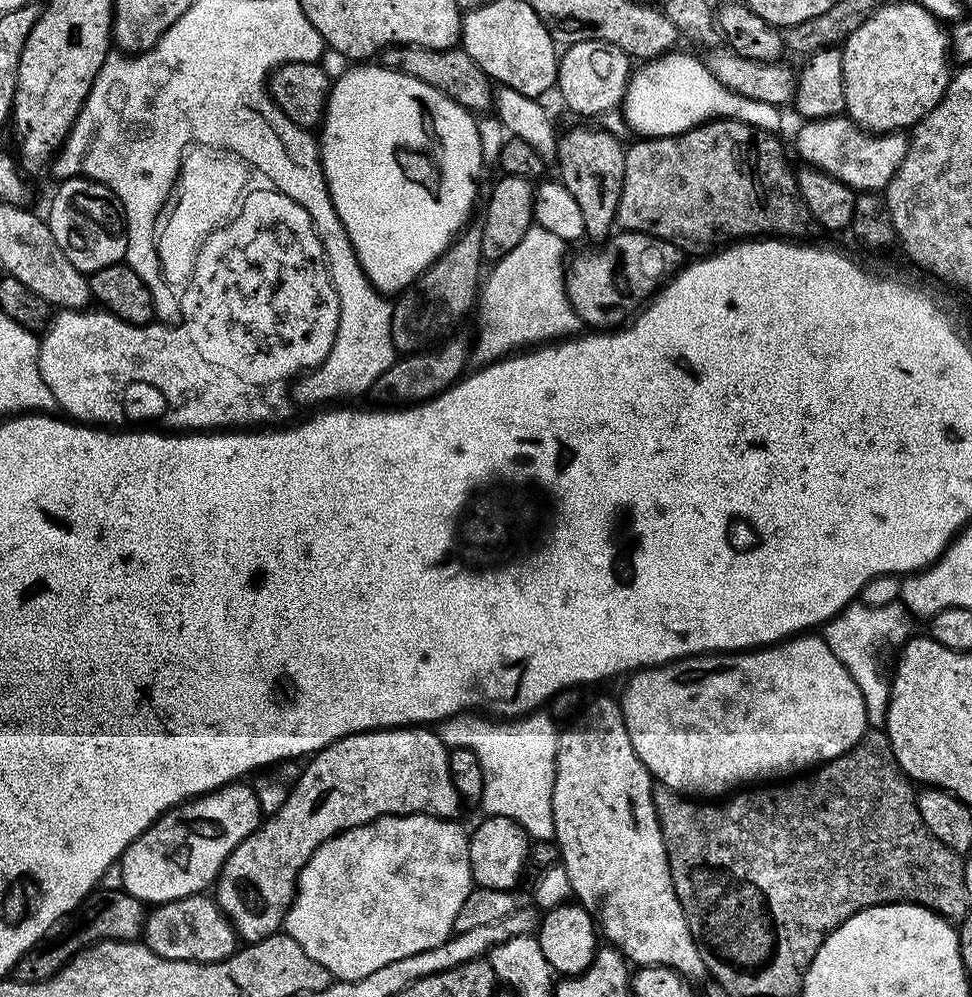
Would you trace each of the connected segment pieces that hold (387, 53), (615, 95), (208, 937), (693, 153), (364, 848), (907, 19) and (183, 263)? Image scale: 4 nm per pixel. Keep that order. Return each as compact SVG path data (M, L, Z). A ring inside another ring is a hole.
M406 44L385 48L379 53L379 63L395 72L404 72L407 76L418 78L418 82L426 82L426 86L434 86L442 94L446 94L463 108L473 114L481 114L493 107L494 84L488 75L481 70L478 62L470 58L463 47L423 48L417 44Z
M583 40L567 45L558 56L555 91L560 91L560 96L570 111L577 112L580 116L603 117L621 107L624 91L628 88L628 64L629 56L617 44Z
M177 895L176 899L165 904L155 905L147 913L142 933L143 943L154 954L171 960L186 962L218 962L231 956L238 947L235 928L228 915L216 905L215 899L208 896Z
M721 118L710 120L706 124L697 124L695 128L684 132L680 136L657 136L655 138L640 138L637 144L628 144L624 153L626 170L624 171L624 185L616 211L616 224L625 232L641 232L650 234L654 238L662 238L674 246L678 246L685 254L708 254L717 246L724 246L732 242L739 242L745 238L804 238L811 228L814 228L812 212L806 202L800 197L800 190L796 187L796 177L793 169L788 169L788 160L784 157L784 148L780 145L779 135L755 128L741 120Z
M425 812L409 816L383 816L374 822L351 828L322 842L322 846L314 850L310 862L306 862L306 866L300 871L296 893L288 908L288 913L284 916L283 931L290 938L294 938L294 942L298 942L298 946L302 946L302 950L306 950L306 954L310 954L314 962L318 962L318 966L326 966L326 970L337 981L361 980L366 978L366 974L374 974L374 970L382 970L382 966L390 962L398 962L398 958L410 958L410 954L422 954L422 950L430 950L446 942L448 937L453 935L457 927L456 919L459 910L462 909L463 903L474 887L470 870L470 850L468 849L469 833L466 828L464 832L463 826L456 823L460 822L443 816L428 816Z
M919 2L912 4L885 3L883 8L850 38L846 38L839 49L842 58L842 86L845 92L845 108L848 119L863 128L865 132L883 134L897 130L911 129L946 94L950 71L950 36L945 25L932 16Z
M193 145L181 157L180 172L177 176L174 208L157 235L157 252L162 268L162 277L172 286L182 286L192 276L197 251L216 228L227 223L237 211L240 201L245 195L249 169L239 156L220 148L208 145Z

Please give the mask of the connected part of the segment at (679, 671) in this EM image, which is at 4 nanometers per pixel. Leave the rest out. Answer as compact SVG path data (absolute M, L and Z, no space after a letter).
M797 634L780 641L779 644L770 644L747 652L688 656L685 660L674 660L659 668L641 668L631 673L627 680L628 685L624 688L624 696L622 695L622 707L626 730L638 758L648 768L653 781L692 798L720 798L753 782L768 782L773 778L788 778L793 774L803 773L813 766L819 766L833 760L835 756L849 752L864 737L869 727L868 707L864 704L863 695L854 679L847 673L846 666L834 658L820 634Z

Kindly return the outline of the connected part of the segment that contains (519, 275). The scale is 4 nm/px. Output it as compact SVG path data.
M534 222L521 241L512 245L512 251L491 267L490 300L482 306L476 344L474 340L474 358L479 365L496 363L520 349L554 342L581 331L580 319L565 292L564 242L563 237Z

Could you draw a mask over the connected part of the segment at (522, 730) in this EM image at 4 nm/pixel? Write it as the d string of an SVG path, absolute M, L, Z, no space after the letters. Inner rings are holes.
M537 710L519 718L489 718L484 714L450 716L438 728L440 741L449 749L469 748L482 762L484 789L479 807L489 816L505 816L518 822L533 841L554 837L554 778L560 732L556 724Z

